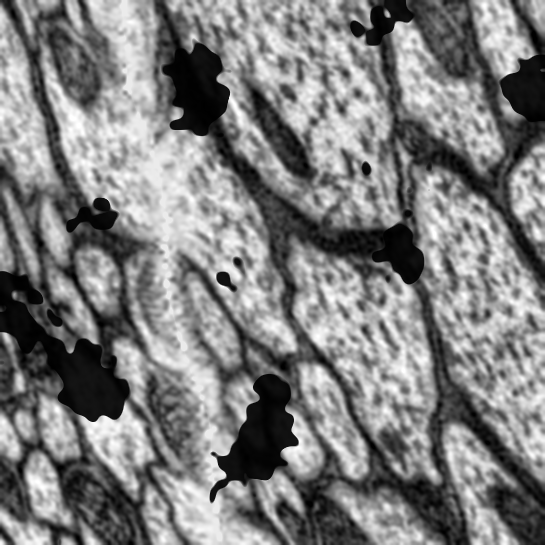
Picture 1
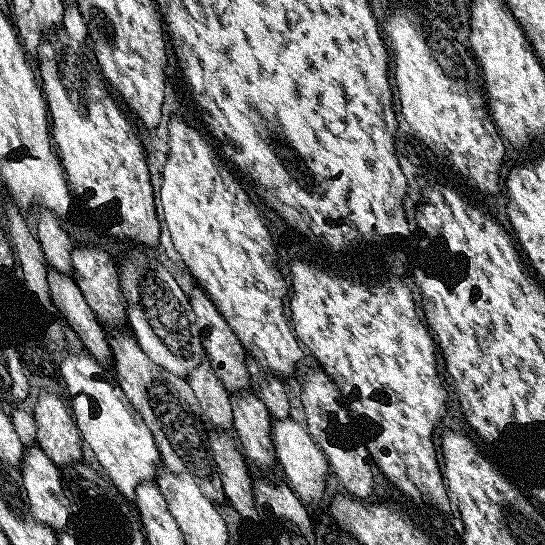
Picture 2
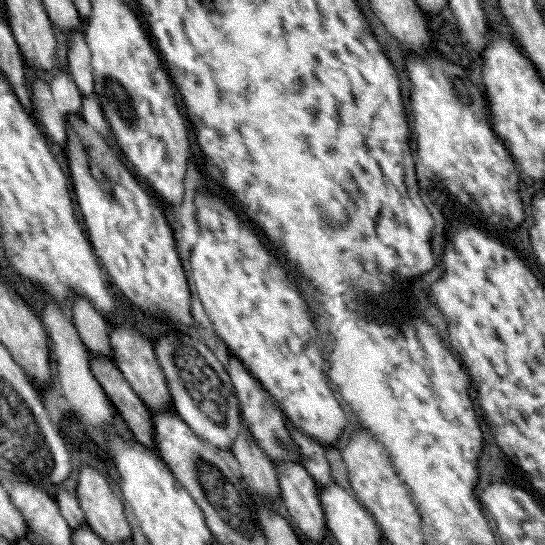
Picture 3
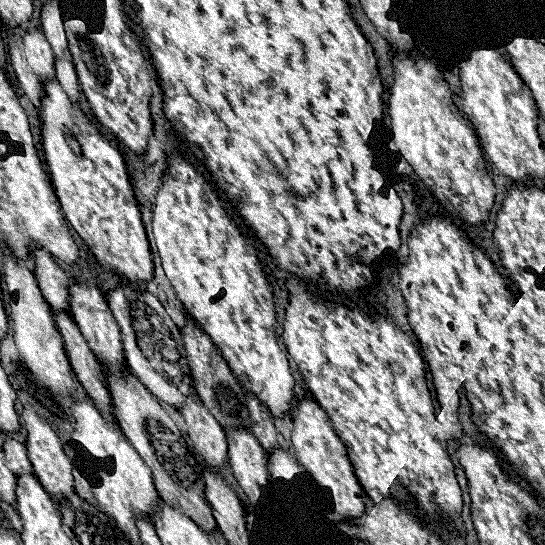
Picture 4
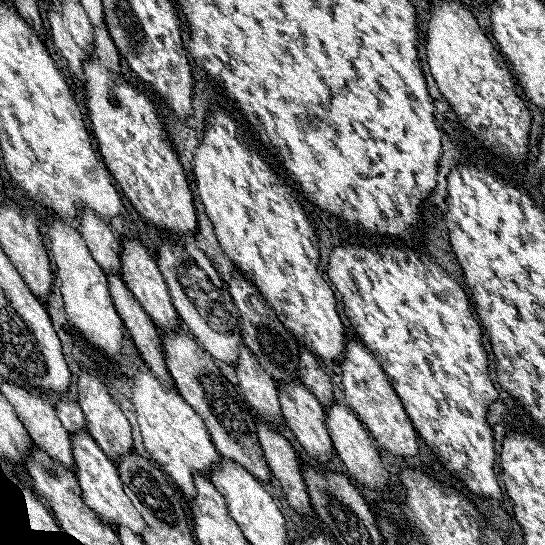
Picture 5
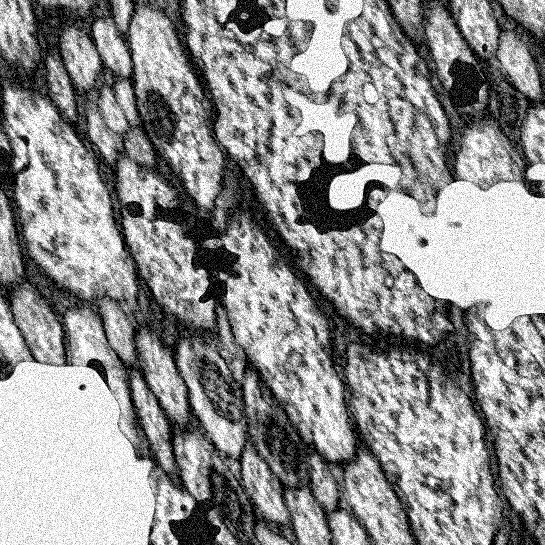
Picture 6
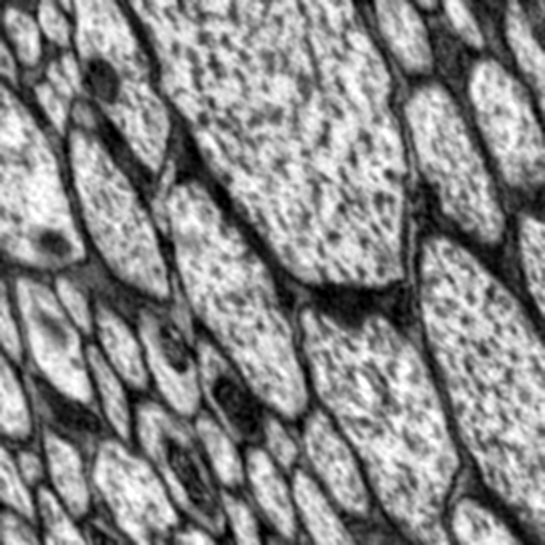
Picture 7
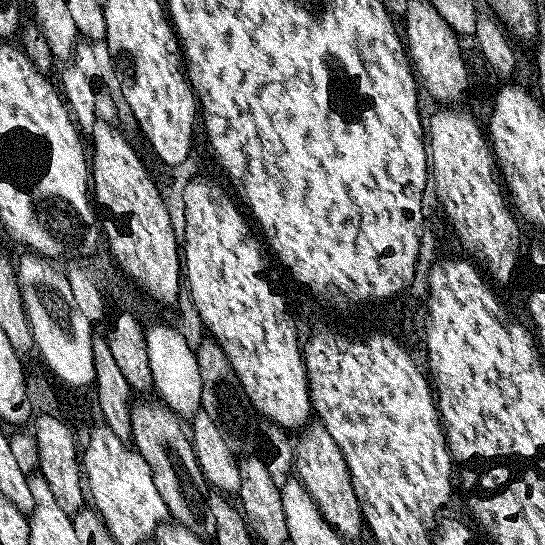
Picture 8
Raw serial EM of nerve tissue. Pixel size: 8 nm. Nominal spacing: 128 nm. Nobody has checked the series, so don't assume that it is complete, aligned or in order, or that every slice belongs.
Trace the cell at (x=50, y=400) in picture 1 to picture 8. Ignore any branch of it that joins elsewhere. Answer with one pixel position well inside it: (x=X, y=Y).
(x=57, y=452)

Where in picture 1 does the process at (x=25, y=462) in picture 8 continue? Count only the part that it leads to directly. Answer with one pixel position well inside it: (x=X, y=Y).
(x=24, y=421)

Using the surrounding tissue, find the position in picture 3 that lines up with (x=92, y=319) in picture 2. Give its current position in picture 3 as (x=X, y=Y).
(x=129, y=388)

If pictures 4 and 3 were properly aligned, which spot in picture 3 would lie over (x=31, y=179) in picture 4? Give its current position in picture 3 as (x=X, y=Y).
(x=68, y=238)

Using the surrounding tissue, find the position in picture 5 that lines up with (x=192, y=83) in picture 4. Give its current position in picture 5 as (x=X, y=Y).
(x=227, y=27)

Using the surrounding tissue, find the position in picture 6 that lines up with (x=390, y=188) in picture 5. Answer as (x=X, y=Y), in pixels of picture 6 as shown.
(x=409, y=288)

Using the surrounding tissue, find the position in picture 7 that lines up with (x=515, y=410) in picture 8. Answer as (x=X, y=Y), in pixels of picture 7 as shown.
(x=517, y=389)

